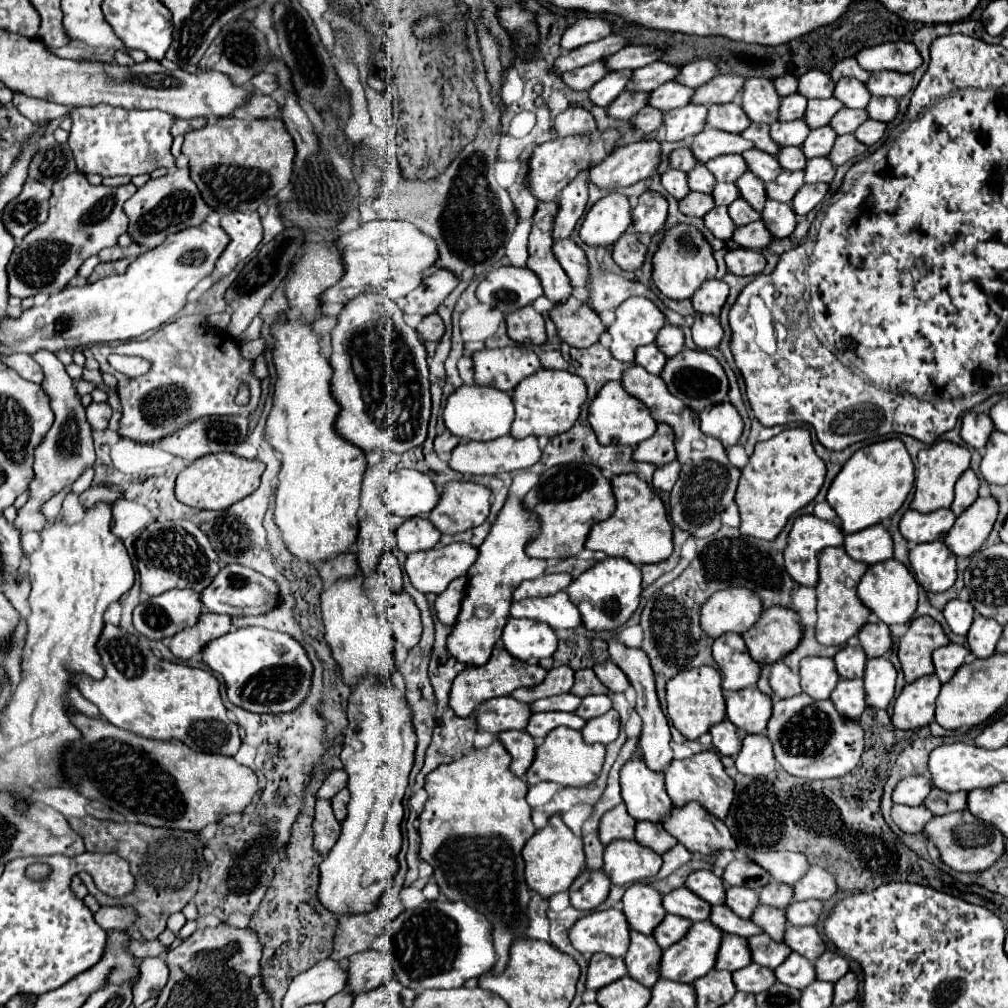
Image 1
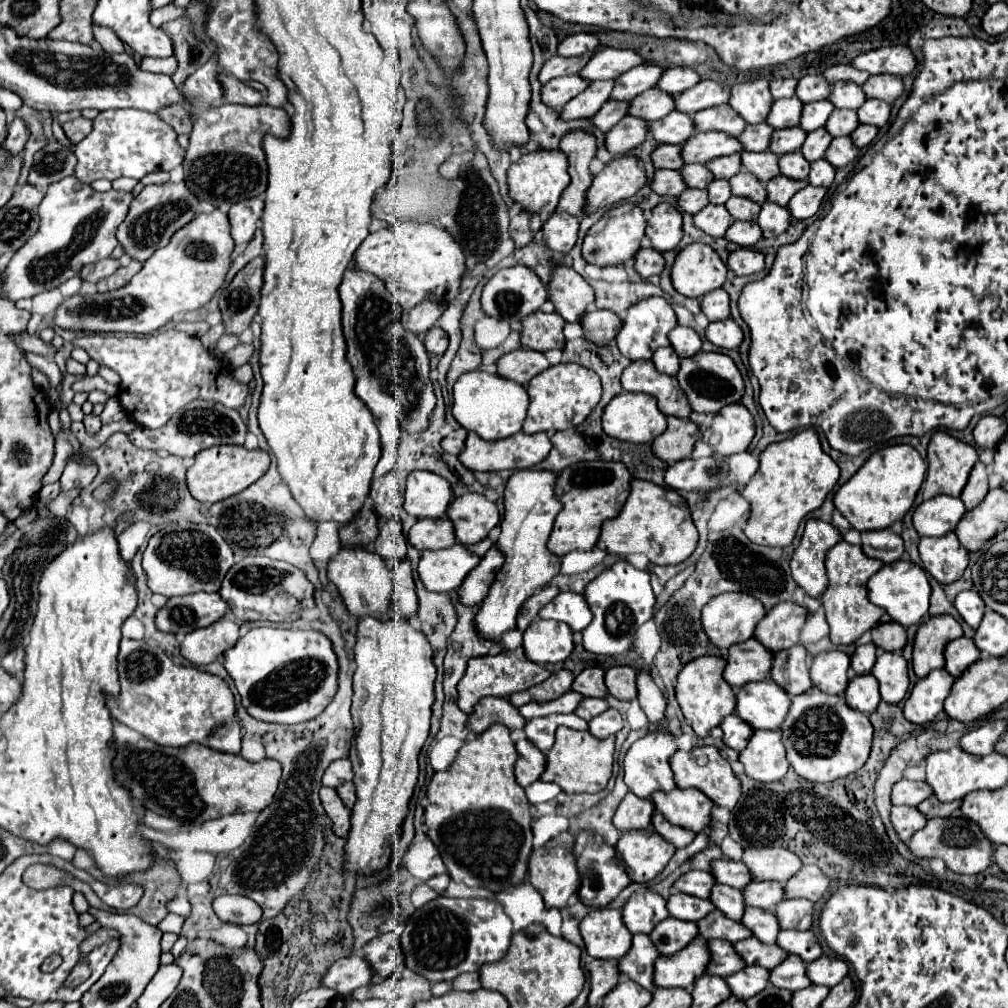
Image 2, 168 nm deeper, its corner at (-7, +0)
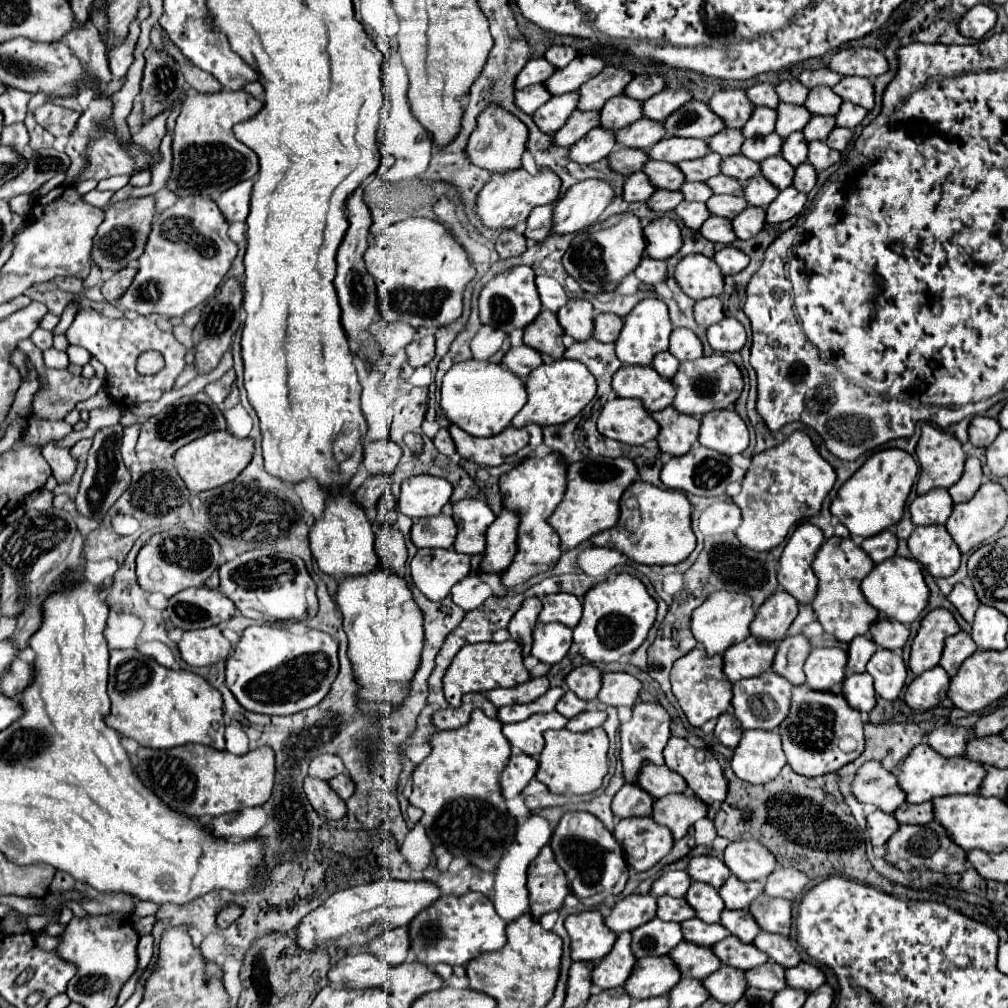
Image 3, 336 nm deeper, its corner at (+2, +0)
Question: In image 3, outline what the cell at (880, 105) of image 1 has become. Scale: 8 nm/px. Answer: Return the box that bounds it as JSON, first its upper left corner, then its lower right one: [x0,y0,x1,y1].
[837,102,867,128]

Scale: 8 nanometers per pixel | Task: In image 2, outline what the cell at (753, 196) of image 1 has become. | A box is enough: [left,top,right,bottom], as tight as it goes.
[730,170,766,204]

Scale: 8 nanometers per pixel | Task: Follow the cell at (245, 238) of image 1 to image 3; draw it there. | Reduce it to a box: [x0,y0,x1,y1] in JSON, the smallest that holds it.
[217,180,253,222]

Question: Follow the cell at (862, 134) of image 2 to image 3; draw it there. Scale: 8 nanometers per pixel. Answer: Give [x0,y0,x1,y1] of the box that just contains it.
[825,128,853,152]

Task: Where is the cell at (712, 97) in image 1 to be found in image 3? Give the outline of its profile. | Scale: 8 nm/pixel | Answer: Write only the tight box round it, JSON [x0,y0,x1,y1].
[643,88,693,122]

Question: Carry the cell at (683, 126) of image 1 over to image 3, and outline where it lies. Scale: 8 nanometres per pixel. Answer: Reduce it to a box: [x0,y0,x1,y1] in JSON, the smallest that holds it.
[617,118,665,150]

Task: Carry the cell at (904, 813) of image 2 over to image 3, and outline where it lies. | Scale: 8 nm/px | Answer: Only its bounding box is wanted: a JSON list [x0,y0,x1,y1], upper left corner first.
[867,810,899,846]

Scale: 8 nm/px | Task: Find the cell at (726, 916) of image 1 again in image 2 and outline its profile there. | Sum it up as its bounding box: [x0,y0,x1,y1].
[698,910,750,944]

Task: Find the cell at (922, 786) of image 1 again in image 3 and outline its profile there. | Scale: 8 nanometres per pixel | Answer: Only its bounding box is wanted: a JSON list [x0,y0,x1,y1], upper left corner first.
[851,760,905,814]

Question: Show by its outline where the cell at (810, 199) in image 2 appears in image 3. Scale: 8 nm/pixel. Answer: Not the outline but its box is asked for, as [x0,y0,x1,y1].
[767,186,807,224]

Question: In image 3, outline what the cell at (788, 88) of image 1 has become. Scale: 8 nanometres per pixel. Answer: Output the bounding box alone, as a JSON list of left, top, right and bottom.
[747,82,779,108]

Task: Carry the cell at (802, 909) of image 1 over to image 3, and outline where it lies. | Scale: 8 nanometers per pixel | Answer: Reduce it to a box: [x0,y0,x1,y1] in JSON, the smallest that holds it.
[749,894,791,936]

